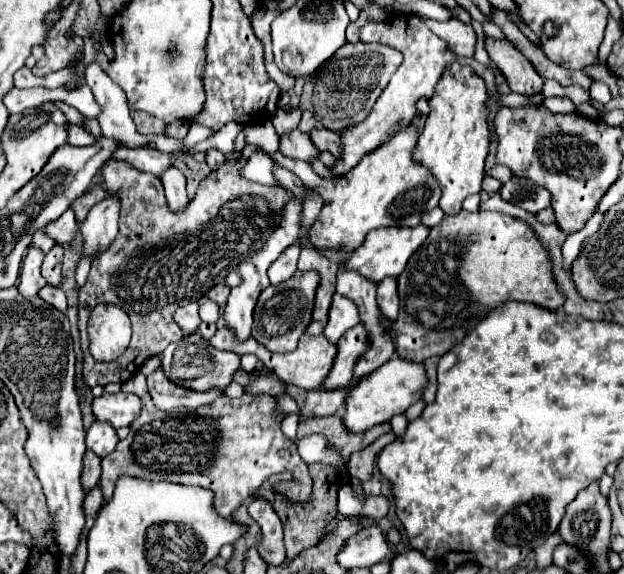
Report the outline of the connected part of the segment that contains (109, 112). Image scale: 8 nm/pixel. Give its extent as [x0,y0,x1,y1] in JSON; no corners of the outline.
[86,64,212,153]

